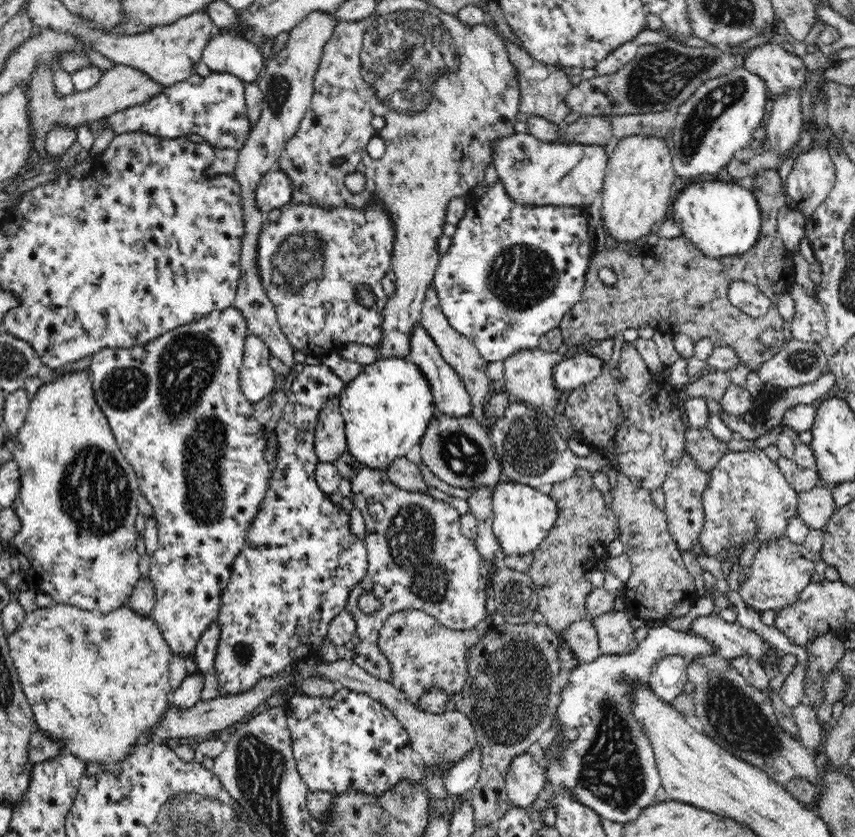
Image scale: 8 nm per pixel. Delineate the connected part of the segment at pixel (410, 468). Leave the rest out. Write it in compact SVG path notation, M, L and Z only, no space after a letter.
M407 457L397 458L392 466L387 468L387 475L394 484L404 490L430 494L431 487L422 477L419 464Z

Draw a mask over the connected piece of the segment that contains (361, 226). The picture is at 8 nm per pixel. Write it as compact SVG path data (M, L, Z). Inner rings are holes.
M288 205L276 221L267 218L256 238L256 264L267 298L275 309L276 319L292 351L323 356L336 352L348 343L375 347L381 340L380 318L389 297L384 293L382 280L391 270L390 256L395 230L382 205L367 209L334 207L322 209L318 205ZM369 290L373 304L364 307L358 301L358 292Z

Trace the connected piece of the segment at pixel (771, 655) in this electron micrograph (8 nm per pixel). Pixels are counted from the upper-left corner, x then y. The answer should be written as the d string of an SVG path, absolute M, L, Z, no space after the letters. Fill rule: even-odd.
M714 612L695 618L691 631L711 642L724 659L750 655L770 676L779 673L783 654L776 646L766 642L759 634L744 628L738 621L727 622ZM770 663L770 666L767 664Z

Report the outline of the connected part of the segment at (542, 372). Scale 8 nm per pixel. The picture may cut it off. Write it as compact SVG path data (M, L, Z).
M539 348L519 350L512 354L510 358L504 358L503 378L504 386L506 386L505 390L508 395L514 394L514 396L519 399L519 402L550 414L550 416L553 417L558 432L567 439L572 438L573 435L577 436L578 434L575 433L574 428L572 428L570 421L568 421L562 410L563 398L558 394L558 389L556 389L554 379L552 379L552 368L554 368L556 363L564 360L566 360L565 355L558 354L557 352L546 353L545 350Z

